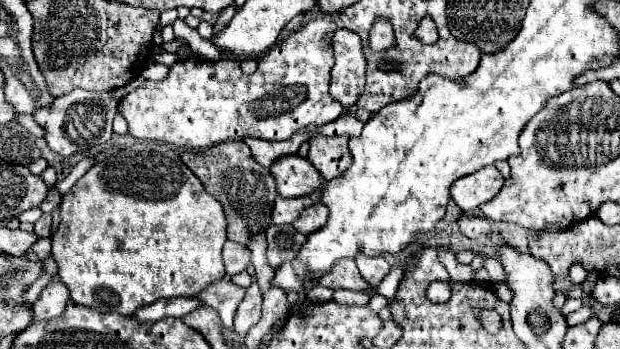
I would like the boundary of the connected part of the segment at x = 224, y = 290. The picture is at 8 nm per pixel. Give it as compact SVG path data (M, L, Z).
M217 279L209 287L199 291L197 295L193 295L193 299L197 299L201 305L213 307L217 311L221 323L227 327L227 331L233 331L233 315L237 311L237 305L241 303L243 295L245 295L245 289L233 285L231 281Z

